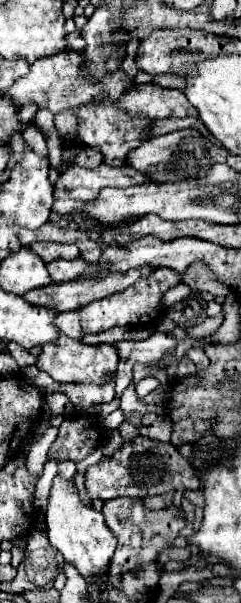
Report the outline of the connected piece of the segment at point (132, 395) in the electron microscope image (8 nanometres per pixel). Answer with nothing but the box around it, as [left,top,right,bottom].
[121,383,165,417]

